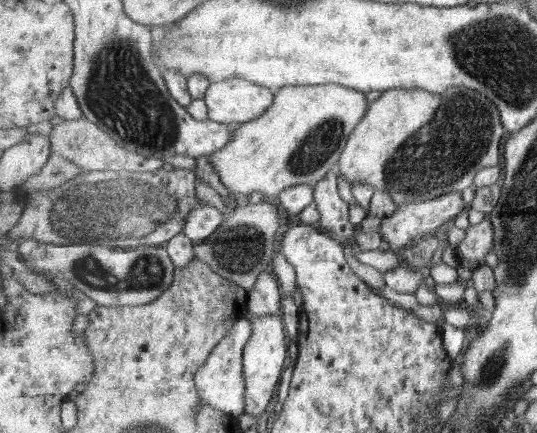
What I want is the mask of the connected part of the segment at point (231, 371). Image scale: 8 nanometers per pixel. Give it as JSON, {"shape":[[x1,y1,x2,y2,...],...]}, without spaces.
{"shape":[[238,320,232,330,218,343,215,350,207,358,203,367,195,376,196,386,199,388,200,398,204,404,212,405,215,409,239,417,244,413,244,376,242,376,242,354,244,346,252,338,252,324,247,320]]}

